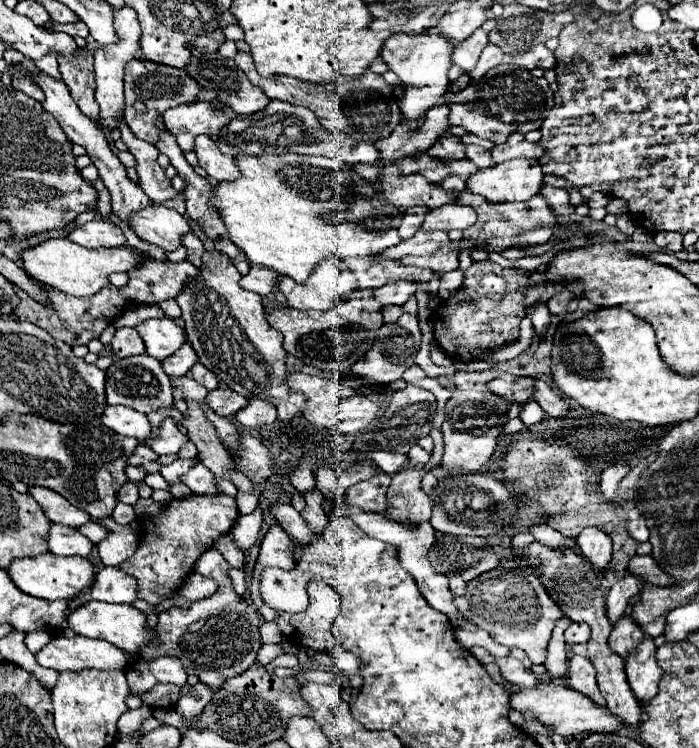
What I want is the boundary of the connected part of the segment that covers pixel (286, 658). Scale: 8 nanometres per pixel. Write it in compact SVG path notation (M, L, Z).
M283 654L275 658L271 663L267 664L265 668L267 669L267 671L269 671L269 673L273 673L276 667L294 668L297 664L297 654Z

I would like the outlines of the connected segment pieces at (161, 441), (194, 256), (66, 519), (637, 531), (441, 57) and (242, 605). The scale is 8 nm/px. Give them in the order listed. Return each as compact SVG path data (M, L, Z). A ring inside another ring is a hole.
M167 417L161 425L161 433L155 441L149 443L149 447L157 453L157 455L177 455L179 449L189 441L189 437L185 433L181 433L177 429L177 425L173 423L171 417Z
M189 233L189 235L183 237L183 245L187 247L187 259L189 259L195 267L199 267L199 265L201 265L201 257L203 257L203 253L205 253L203 241L201 241L197 235Z
M29 487L29 493L37 499L41 509L53 523L59 523L65 527L81 527L91 519L87 511L73 507L63 495L55 491L49 491L45 487Z
M629 511L629 517L627 517L627 531L629 535L637 541L637 543L643 543L649 539L649 529L645 525L645 519L639 511Z
M393 33L385 41L383 51L381 51L381 59L399 77L399 85L395 87L393 95L397 97L403 119L409 123L411 129L421 125L425 113L449 89L447 71L453 65L453 61L451 61L453 49L455 49L455 43L449 43L449 39L445 39L443 35L437 35L437 33L417 33L417 35ZM411 87L417 87L417 91L411 91Z
M213 547L207 549L197 559L195 571L215 579L219 589L211 597L191 603L191 607L181 609L181 607L173 605L167 611L161 611L159 623L157 623L159 641L141 649L143 659L175 655L183 661L185 671L189 675L197 675L199 681L207 683L211 689L221 687L225 683L225 679L243 673L247 667L251 667L255 663L257 651L261 647L257 609L249 601L245 601L243 597L239 597L235 593L231 577L229 577L229 569L231 569L231 565Z

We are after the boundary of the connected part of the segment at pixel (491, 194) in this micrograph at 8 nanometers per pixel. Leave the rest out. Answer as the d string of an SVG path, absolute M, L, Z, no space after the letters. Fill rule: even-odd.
M511 159L495 167L479 169L475 175L467 179L467 189L471 193L483 195L487 201L503 203L503 201L527 201L537 195L543 187L543 171L537 159Z

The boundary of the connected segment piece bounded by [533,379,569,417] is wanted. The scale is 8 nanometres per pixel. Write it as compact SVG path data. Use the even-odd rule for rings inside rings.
M535 379L535 389L533 389L533 399L543 407L543 411L549 417L565 417L569 407L563 401L563 397L559 393L555 393L545 381Z

